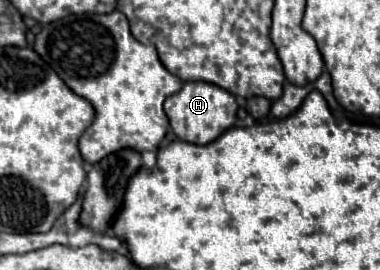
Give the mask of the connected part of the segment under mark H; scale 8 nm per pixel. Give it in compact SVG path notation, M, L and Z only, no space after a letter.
M186 82L180 92L168 96L164 102L164 112L170 120L174 134L180 140L192 144L208 144L214 138L218 138L222 132L232 128L236 120L236 110L238 110L236 98L230 92L222 90L220 86L204 82Z

